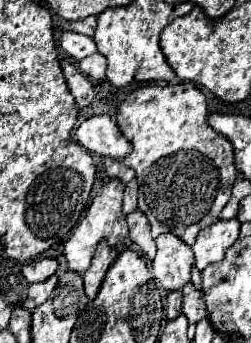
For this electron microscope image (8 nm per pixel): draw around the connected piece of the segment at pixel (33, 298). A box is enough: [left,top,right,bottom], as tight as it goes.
[24,276,58,312]

